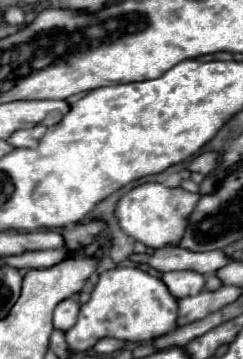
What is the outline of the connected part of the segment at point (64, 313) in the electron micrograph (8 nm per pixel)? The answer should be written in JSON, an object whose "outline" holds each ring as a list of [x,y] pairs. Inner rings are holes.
{"outline":[[[67,299],[67,301],[61,301],[55,309],[55,315],[53,315],[53,323],[55,323],[55,329],[59,331],[69,331],[75,321],[77,321],[77,315],[79,315],[79,303],[75,303],[73,299]]]}

